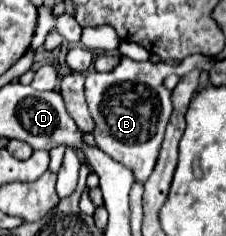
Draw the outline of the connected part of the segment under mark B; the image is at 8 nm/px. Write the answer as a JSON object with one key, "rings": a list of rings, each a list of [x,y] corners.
{"rings":[[[121,56],[115,70],[105,76],[87,76],[85,96],[89,102],[89,112],[95,120],[95,142],[113,160],[131,168],[135,180],[145,182],[159,158],[159,148],[165,136],[165,126],[173,112],[171,90],[165,88],[165,78],[173,74],[167,62],[135,62]]]}

